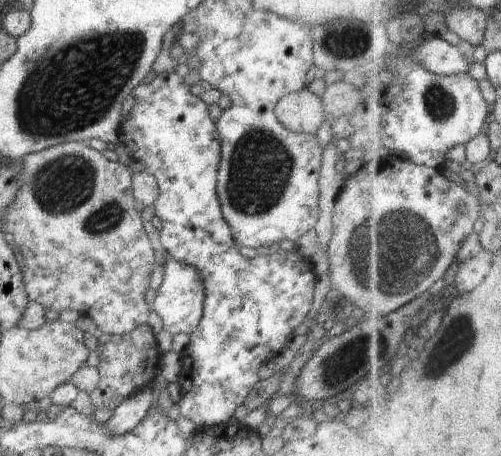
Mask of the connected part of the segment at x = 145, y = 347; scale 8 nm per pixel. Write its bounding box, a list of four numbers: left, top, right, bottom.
[88,324,163,409]

